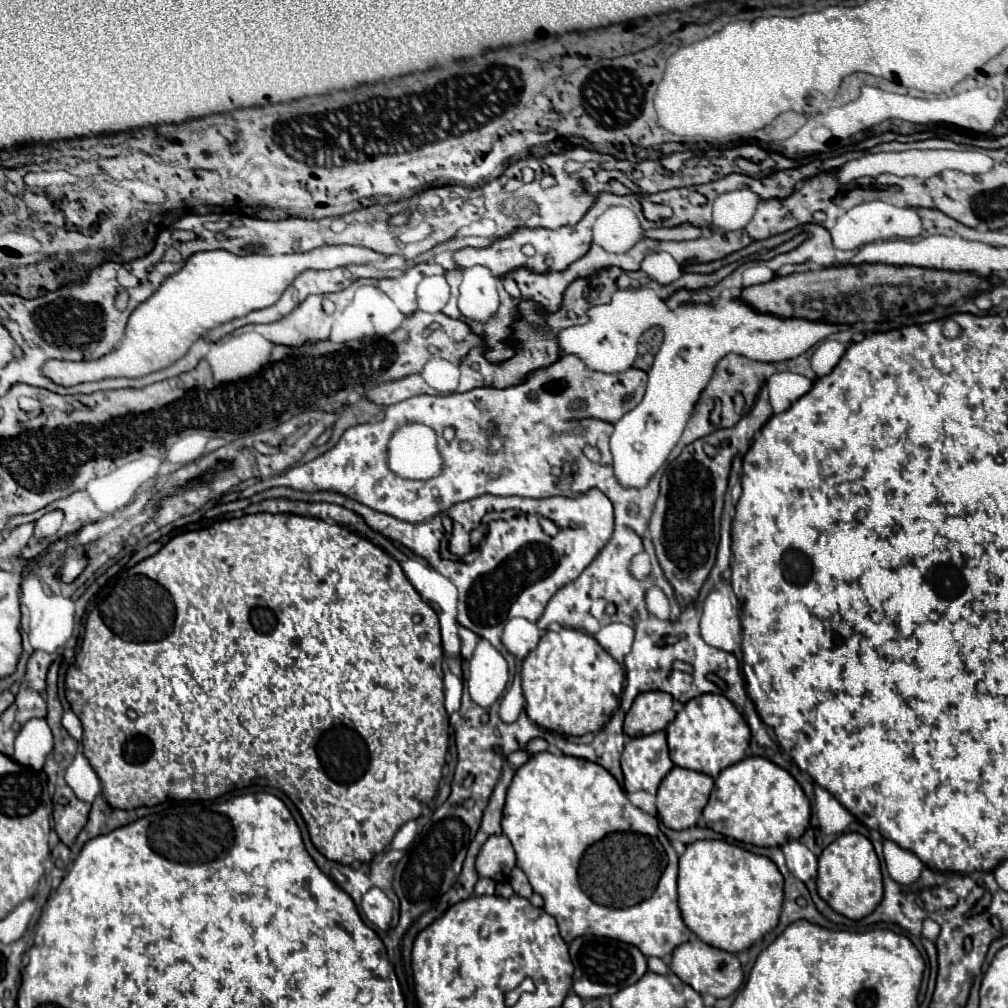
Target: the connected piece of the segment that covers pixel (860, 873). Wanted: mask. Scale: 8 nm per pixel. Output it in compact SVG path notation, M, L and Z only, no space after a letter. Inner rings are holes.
M847 832L837 836L819 856L819 876L817 876L819 896L839 914L859 920L875 910L883 898L881 866L873 844L859 832Z

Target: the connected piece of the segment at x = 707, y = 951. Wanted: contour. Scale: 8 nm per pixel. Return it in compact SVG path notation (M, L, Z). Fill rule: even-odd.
M703 940L679 944L671 954L669 970L673 974L677 974L685 984L689 984L699 994L711 994L715 998L727 998L733 992L737 992L739 986L743 984L743 970L741 970L739 958L731 952L713 948L713 946L705 944Z

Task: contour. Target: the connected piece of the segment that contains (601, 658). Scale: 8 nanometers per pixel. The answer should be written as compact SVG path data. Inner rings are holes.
M561 628L557 632L547 630L539 646L531 650L521 664L527 716L541 728L571 736L583 736L603 728L619 704L623 680L623 666L611 658L593 636L575 628Z

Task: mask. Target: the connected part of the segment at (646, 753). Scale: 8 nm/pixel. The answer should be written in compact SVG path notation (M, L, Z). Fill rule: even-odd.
M653 732L647 736L631 738L625 744L620 764L625 774L627 792L647 790L655 794L659 782L673 768L673 762L667 750L665 732Z

